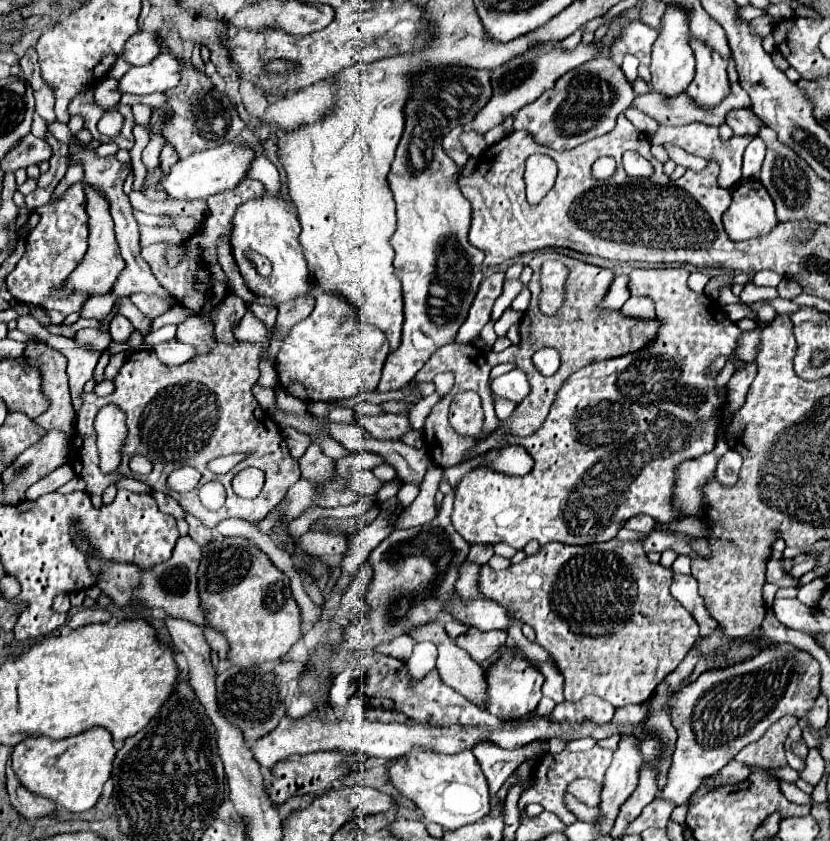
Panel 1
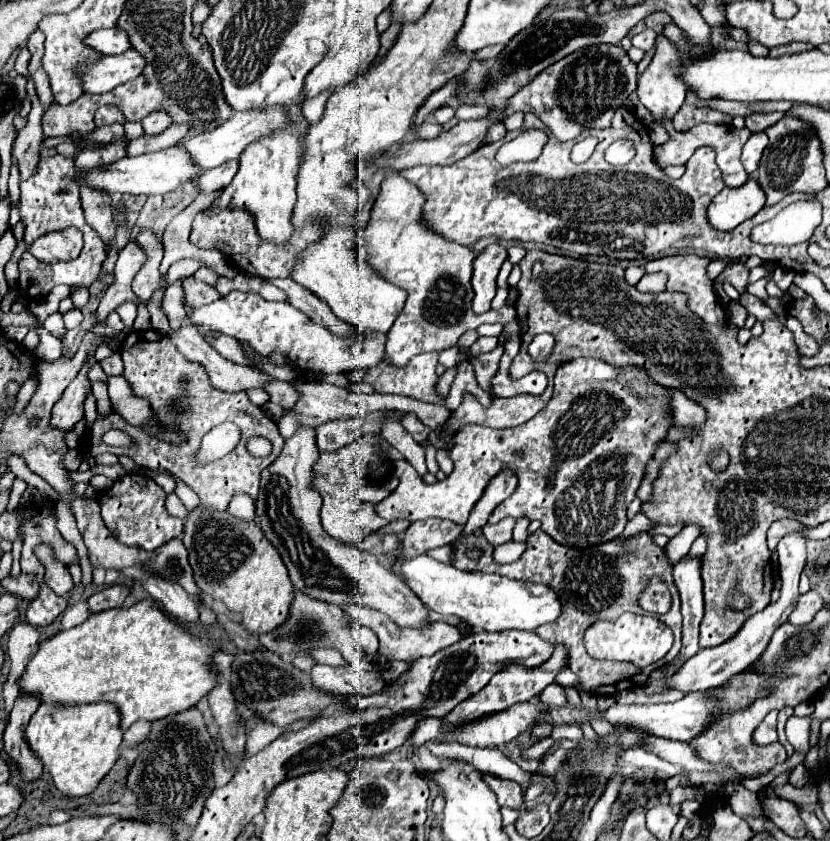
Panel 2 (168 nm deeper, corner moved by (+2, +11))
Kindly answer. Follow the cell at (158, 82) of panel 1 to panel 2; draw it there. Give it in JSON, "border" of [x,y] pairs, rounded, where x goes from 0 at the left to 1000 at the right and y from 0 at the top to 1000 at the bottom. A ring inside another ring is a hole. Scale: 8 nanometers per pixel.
{"border":[[[155,58],[146,65],[124,68],[114,77],[98,80],[95,87],[102,111],[129,111],[146,99],[165,94],[172,87],[175,77],[175,68],[165,58]]]}

